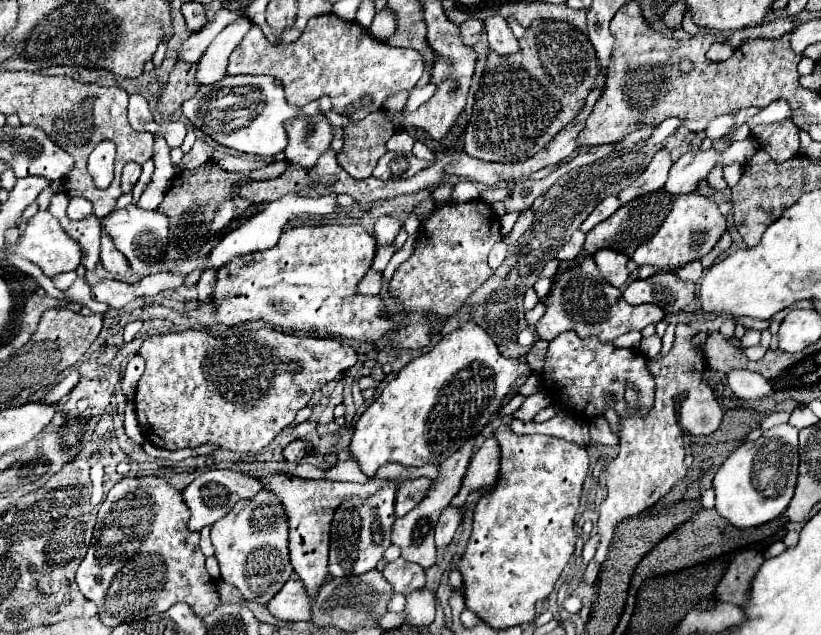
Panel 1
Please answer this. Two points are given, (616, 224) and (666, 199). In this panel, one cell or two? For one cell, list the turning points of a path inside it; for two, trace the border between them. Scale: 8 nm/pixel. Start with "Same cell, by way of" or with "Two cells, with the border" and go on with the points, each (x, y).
Same cell, by way of (617, 228)

